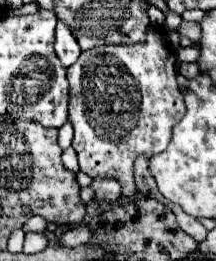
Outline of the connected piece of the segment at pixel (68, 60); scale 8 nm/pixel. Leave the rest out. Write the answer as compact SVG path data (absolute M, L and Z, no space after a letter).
M59 21L57 31L55 31L55 55L59 57L61 65L65 69L71 67L79 59L79 53L81 53L81 49L79 49L79 45L77 45L71 29L65 23Z

